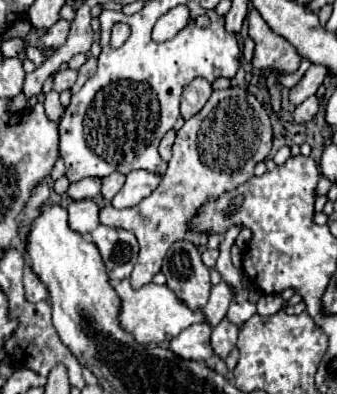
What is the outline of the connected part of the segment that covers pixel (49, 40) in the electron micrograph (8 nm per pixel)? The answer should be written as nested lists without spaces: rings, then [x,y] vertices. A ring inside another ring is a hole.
[[[59,19],[53,27],[49,27],[43,35],[41,35],[41,43],[45,49],[57,49],[65,43],[67,39],[67,33],[69,33],[69,21],[63,21]]]

